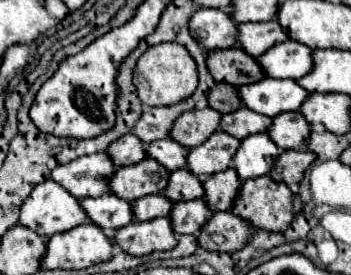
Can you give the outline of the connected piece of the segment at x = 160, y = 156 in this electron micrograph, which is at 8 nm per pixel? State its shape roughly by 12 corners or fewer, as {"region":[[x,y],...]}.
{"region":[[172,138],[154,140],[146,156],[170,172],[186,166],[188,150]]}

